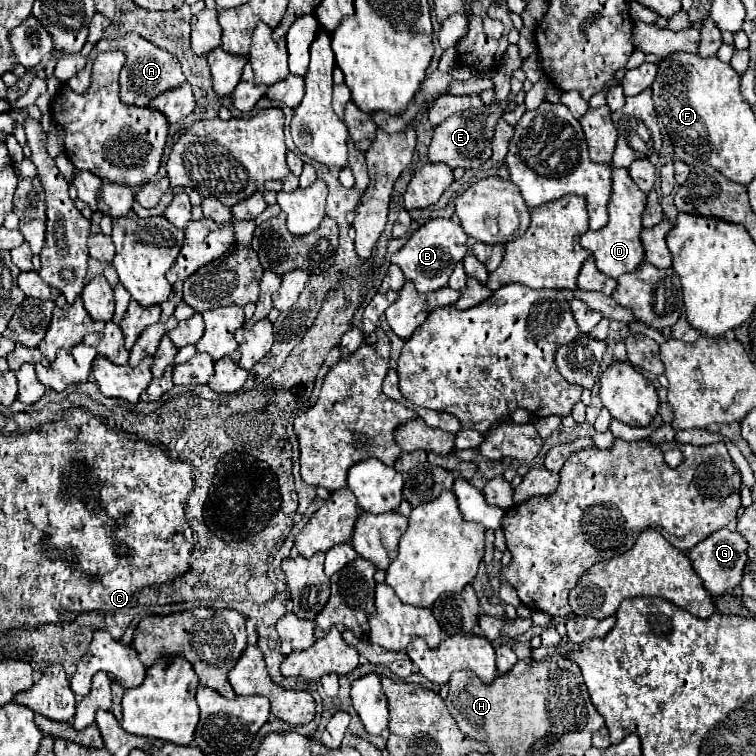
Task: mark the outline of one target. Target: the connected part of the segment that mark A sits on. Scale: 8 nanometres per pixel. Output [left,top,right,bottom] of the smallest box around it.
[89,33,185,107]

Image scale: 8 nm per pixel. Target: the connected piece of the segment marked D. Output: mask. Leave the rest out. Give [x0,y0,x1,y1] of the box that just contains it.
[581,169,647,279]

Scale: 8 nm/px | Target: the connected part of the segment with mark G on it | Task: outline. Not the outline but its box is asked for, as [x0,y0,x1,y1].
[689,529,747,595]

